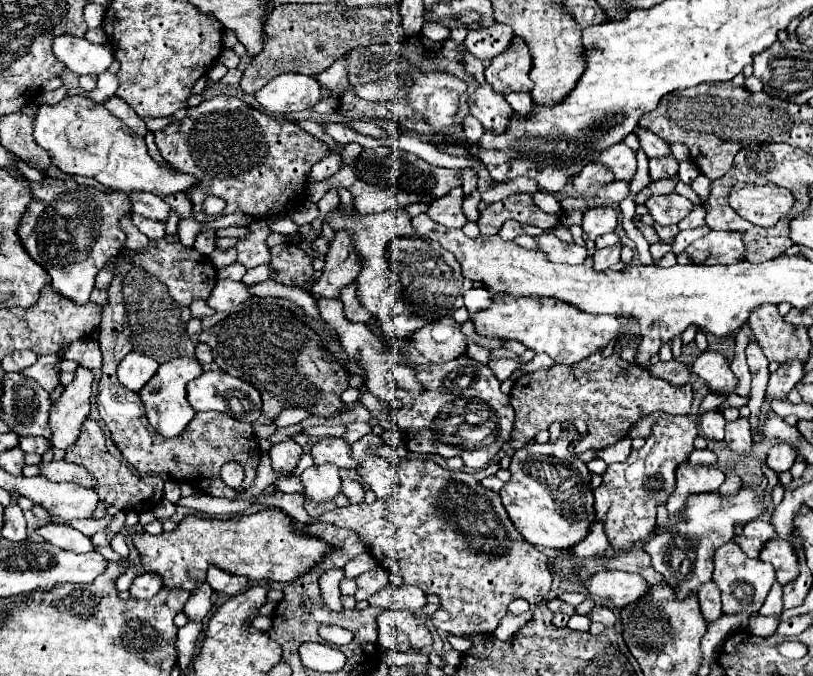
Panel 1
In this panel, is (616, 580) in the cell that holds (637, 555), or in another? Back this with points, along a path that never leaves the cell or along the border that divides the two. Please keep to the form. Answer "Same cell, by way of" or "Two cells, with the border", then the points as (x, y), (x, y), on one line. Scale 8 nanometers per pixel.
Two cells, with the border (606, 570), (621, 570), (640, 575), (650, 586)

